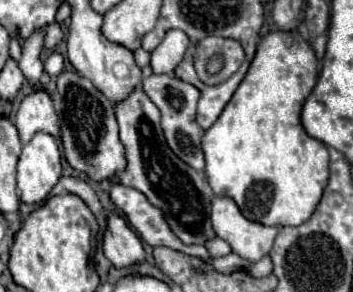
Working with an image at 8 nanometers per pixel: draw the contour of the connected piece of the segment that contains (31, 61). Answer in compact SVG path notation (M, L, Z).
M36 31L32 37L28 37L22 45L22 57L20 57L20 71L26 79L26 83L30 87L36 87L42 73L44 73L44 63L40 59L42 53L42 41L44 41L44 33Z

